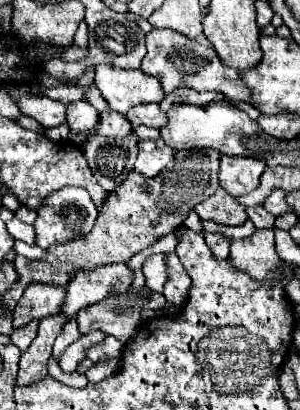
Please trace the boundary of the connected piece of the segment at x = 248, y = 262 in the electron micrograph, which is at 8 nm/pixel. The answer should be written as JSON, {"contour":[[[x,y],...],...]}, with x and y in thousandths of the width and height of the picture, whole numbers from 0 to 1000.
{"contour":[[[860,561],[820,585],[773,590],[760,634],[853,688],[920,688],[913,663],[947,654],[913,610],[913,561]]]}

